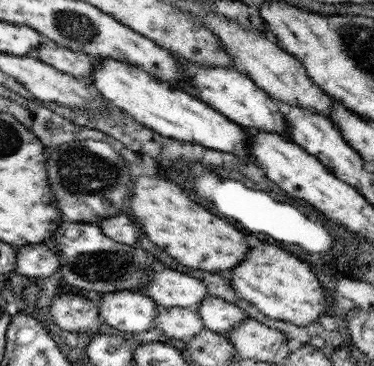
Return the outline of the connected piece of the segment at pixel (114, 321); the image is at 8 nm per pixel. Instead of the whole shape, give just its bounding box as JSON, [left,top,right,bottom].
[98,291,158,333]

